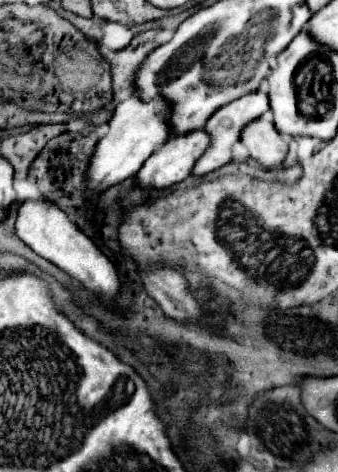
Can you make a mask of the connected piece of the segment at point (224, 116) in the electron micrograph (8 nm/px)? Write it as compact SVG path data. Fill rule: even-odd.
M258 88L258 92L248 92L248 94L240 96L238 100L234 100L234 102L224 104L222 108L218 108L218 112L214 112L214 116L210 116L210 120L206 122L206 132L210 134L210 148L208 148L208 150L204 152L204 156L196 162L192 174L194 174L194 176L204 176L204 174L208 174L208 172L212 172L212 170L218 170L218 168L224 166L226 162L230 162L230 158L232 158L232 152L230 152L230 150L232 150L232 144L240 140L242 128L244 128L248 122L260 118L268 108L270 108L268 96L266 96L266 92L260 90L260 88Z

